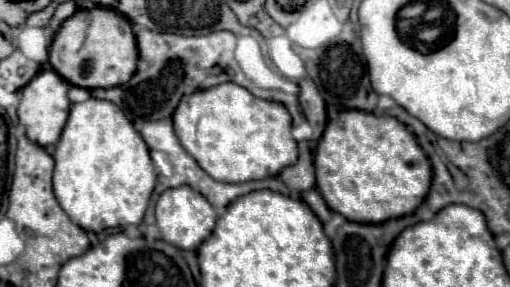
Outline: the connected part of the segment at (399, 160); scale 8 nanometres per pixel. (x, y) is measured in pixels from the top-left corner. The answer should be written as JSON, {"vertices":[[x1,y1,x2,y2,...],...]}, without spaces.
{"vertices":[[341,111,329,121,315,151,317,191,329,205,329,209,341,213,355,223,383,223,393,217,411,215,423,201,431,185,431,165,415,137,395,119,387,115,373,115,365,111]]}

